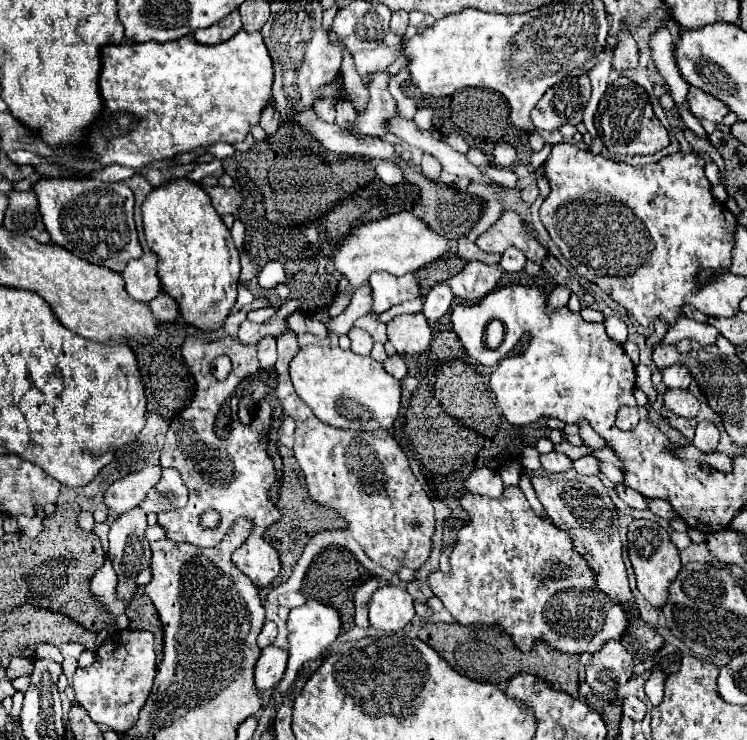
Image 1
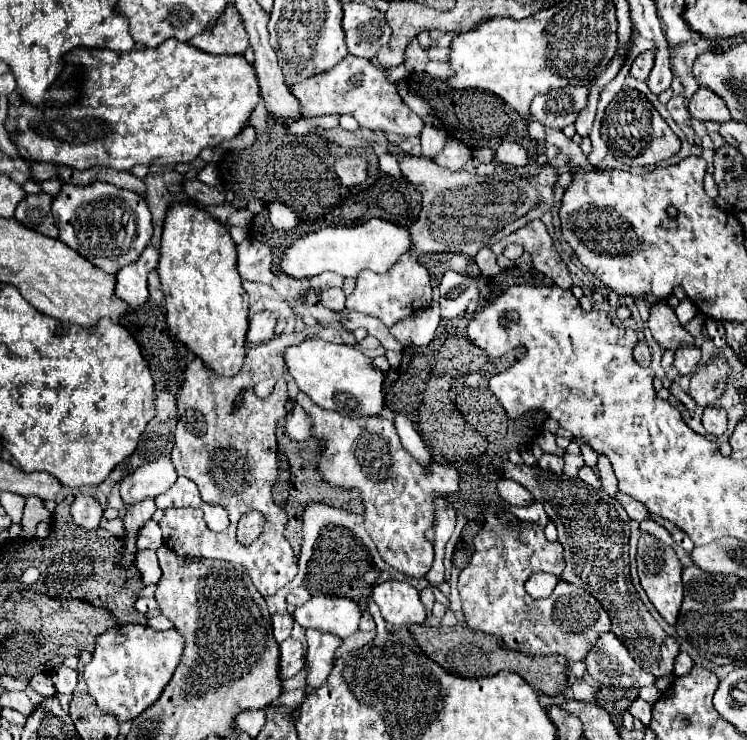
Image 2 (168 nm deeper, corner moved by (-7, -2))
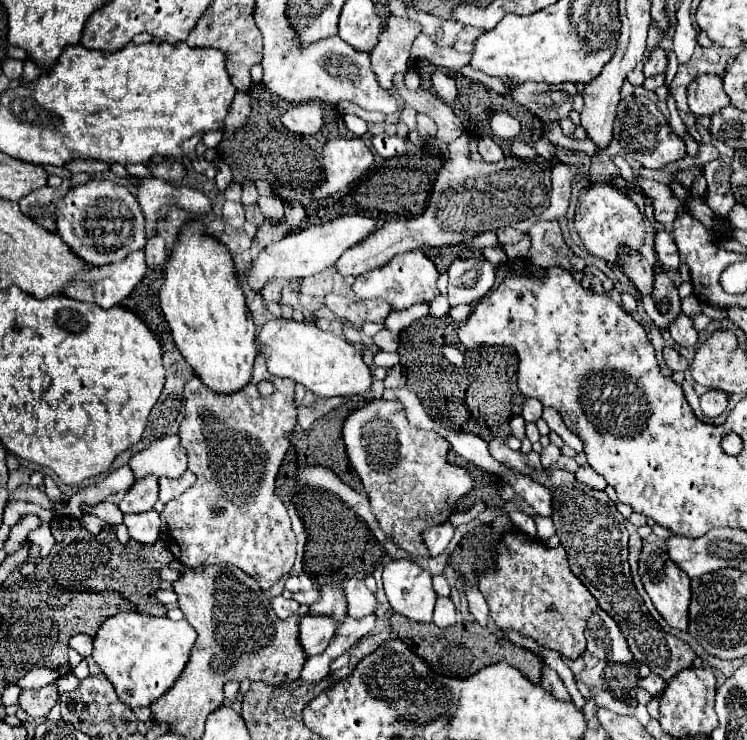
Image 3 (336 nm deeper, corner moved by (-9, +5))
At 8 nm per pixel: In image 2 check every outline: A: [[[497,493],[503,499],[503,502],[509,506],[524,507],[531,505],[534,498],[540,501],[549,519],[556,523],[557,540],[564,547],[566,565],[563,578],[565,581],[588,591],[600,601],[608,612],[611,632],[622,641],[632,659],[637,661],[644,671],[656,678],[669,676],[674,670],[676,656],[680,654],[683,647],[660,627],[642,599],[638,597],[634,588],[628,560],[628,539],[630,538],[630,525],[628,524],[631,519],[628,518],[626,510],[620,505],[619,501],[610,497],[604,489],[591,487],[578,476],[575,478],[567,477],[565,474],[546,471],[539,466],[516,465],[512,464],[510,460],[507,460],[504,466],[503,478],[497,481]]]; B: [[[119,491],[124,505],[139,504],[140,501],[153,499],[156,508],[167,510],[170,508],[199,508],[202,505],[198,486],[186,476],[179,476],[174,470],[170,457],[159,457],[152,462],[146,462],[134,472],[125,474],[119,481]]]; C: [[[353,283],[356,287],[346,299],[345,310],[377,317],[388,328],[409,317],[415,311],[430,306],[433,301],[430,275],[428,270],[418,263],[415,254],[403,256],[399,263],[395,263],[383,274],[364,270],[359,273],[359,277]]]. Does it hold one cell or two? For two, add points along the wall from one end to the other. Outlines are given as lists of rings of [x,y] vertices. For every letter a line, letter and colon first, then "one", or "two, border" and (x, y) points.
A: two, border (503, 478), (507, 477), (516, 480), (534, 497)
B: two, border (178, 475), (168, 490), (161, 492), (153, 499)
C: one

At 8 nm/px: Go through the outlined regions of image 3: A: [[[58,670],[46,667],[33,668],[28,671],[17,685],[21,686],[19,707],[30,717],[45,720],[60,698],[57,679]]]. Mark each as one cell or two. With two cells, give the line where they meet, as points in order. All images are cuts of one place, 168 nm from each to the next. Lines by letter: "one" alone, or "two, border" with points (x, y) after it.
A: two, border (56, 681), (51, 681), (38, 688), (22, 689)

